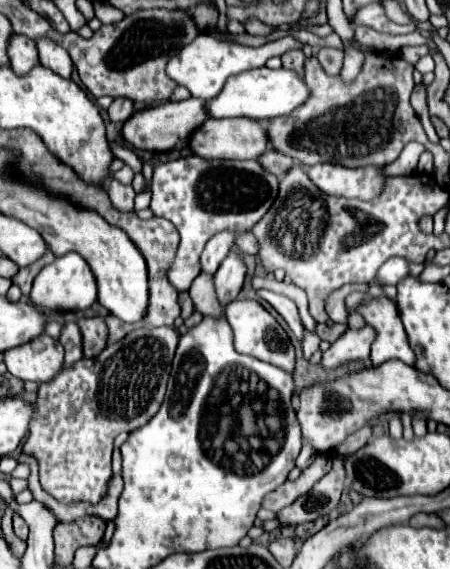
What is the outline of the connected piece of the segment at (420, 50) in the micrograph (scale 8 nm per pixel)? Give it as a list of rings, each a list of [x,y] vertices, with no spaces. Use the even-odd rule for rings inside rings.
[[[427,45],[404,46],[400,50],[401,57],[412,65],[415,65],[422,56],[428,53],[429,47]]]

